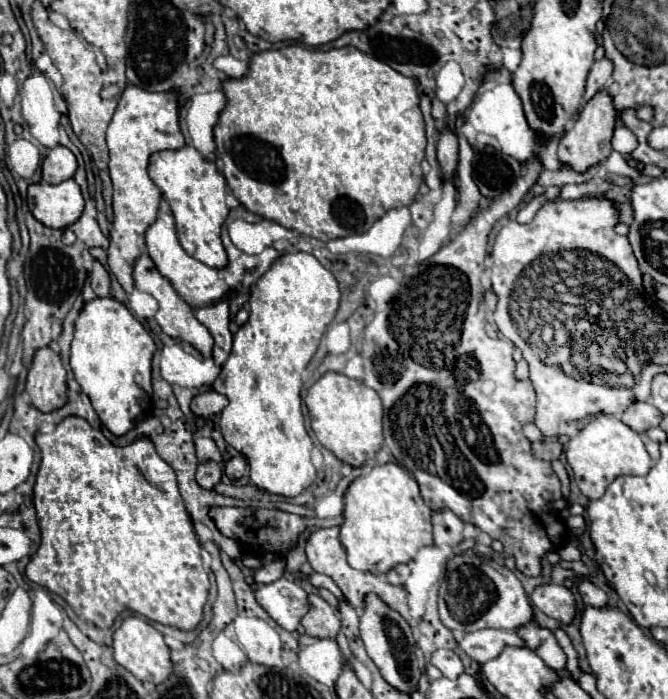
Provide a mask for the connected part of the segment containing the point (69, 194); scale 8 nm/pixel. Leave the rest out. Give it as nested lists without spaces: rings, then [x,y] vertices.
[[[74,179],[58,185],[36,183],[28,187],[28,207],[32,215],[50,229],[66,229],[84,211],[84,197]]]

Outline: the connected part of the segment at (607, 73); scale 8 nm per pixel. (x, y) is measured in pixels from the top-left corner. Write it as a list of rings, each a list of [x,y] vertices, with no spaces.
[[[606,57],[600,59],[600,61],[594,61],[592,71],[590,71],[590,75],[588,75],[588,81],[586,81],[584,101],[590,101],[598,91],[602,91],[602,89],[610,83],[612,69],[614,69],[614,65],[612,65],[610,59],[606,59]]]

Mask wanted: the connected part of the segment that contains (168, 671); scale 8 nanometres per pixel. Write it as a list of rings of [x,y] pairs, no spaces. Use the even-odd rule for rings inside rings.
[[[126,617],[114,633],[114,659],[126,667],[136,679],[148,681],[148,683],[164,683],[172,675],[172,661],[170,661],[170,649],[164,643],[164,637],[160,631],[156,631],[148,621],[140,617]]]

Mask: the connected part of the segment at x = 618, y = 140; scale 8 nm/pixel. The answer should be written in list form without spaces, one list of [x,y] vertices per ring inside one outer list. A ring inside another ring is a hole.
[[[616,127],[614,137],[612,137],[612,149],[622,155],[630,155],[636,147],[638,147],[636,135],[626,127]]]

